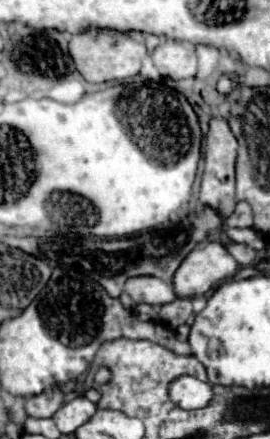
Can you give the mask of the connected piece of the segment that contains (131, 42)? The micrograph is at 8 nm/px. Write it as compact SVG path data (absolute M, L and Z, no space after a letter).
M87 28L85 32L73 34L73 38L69 40L69 54L81 76L91 84L103 84L107 80L125 80L137 76L141 70L143 58L147 56L145 34Z

